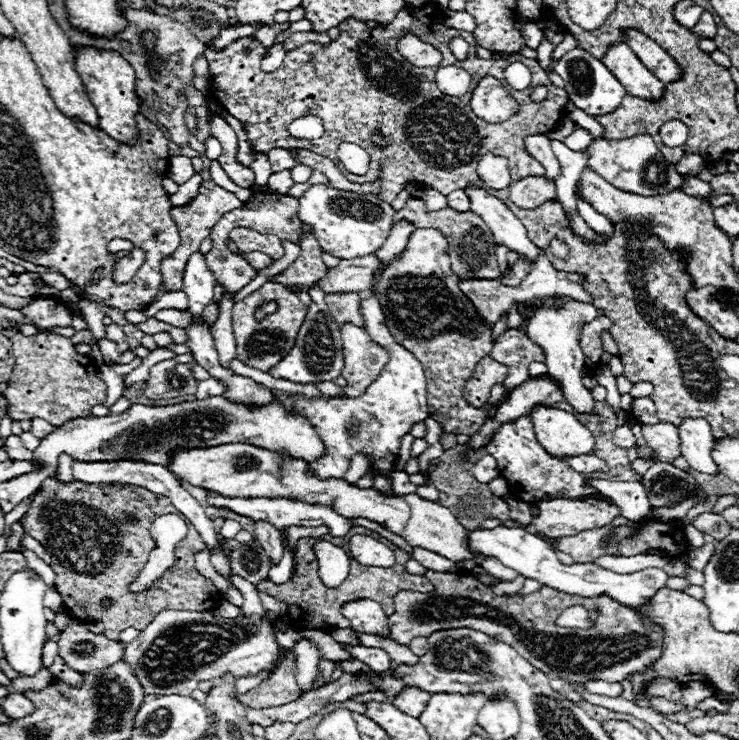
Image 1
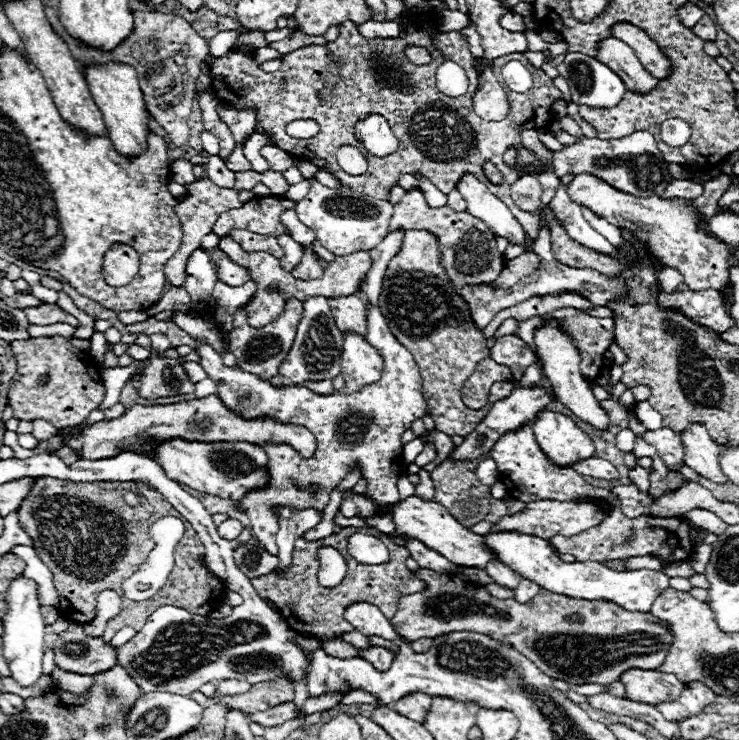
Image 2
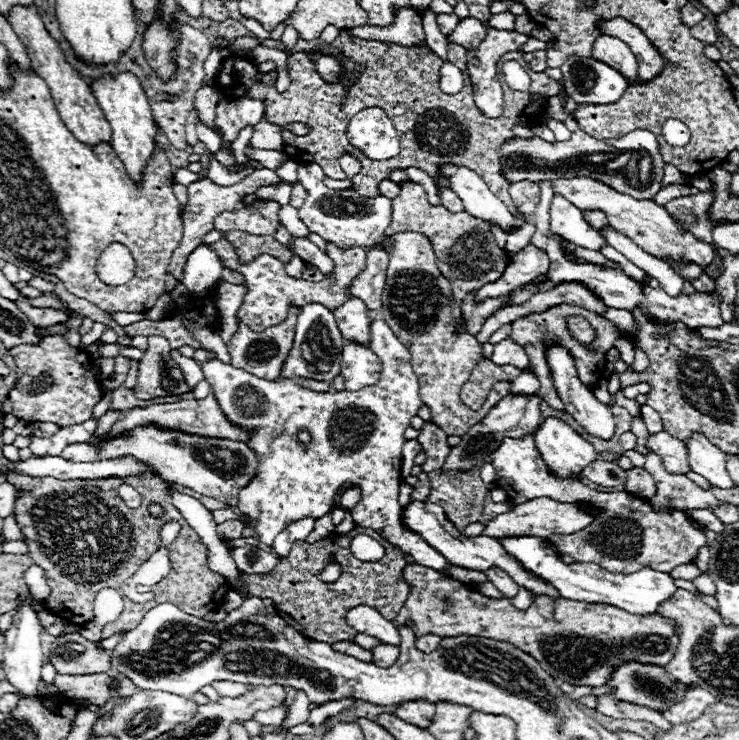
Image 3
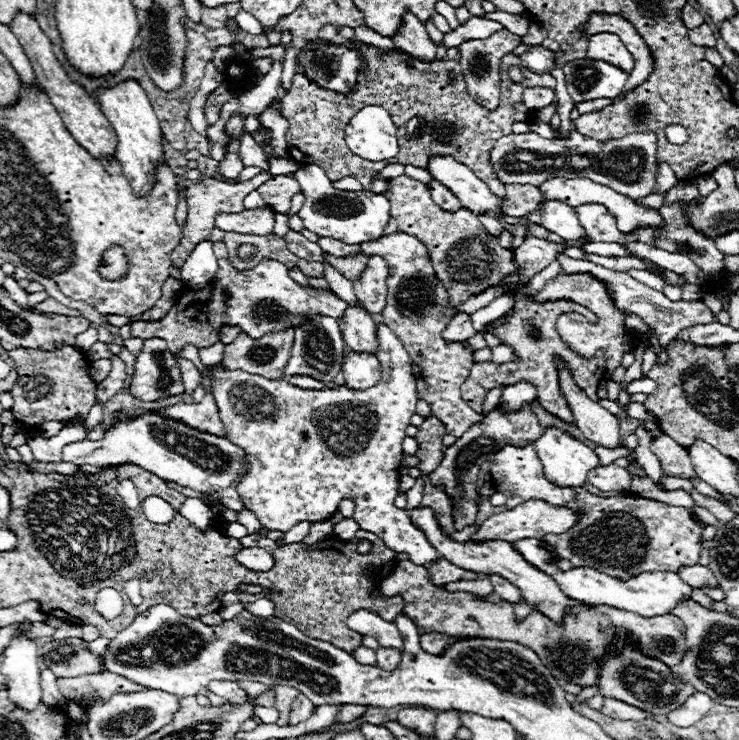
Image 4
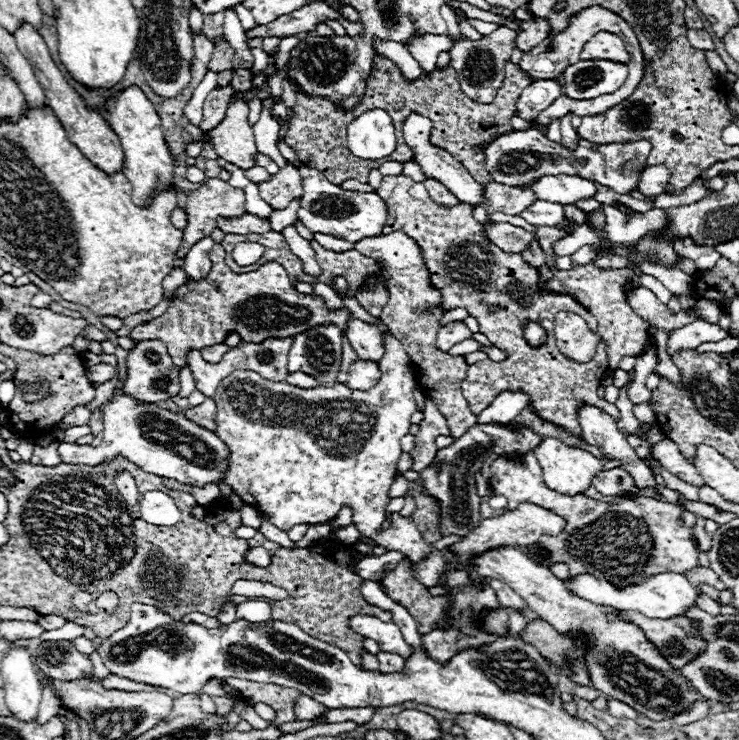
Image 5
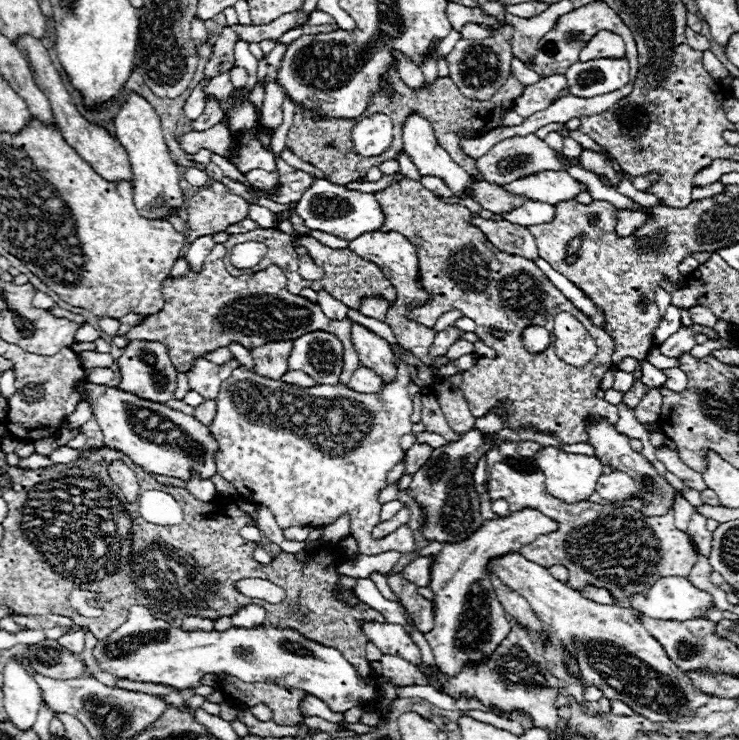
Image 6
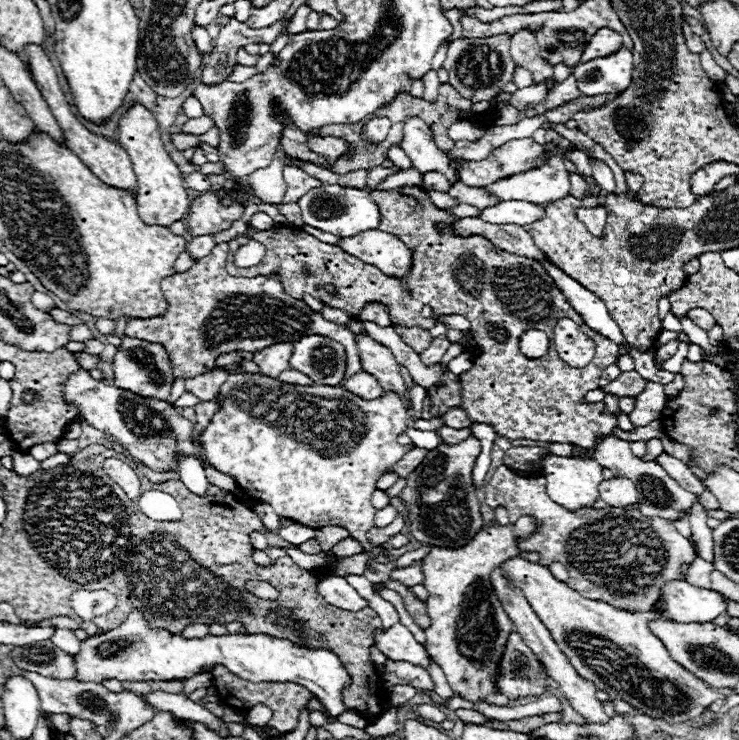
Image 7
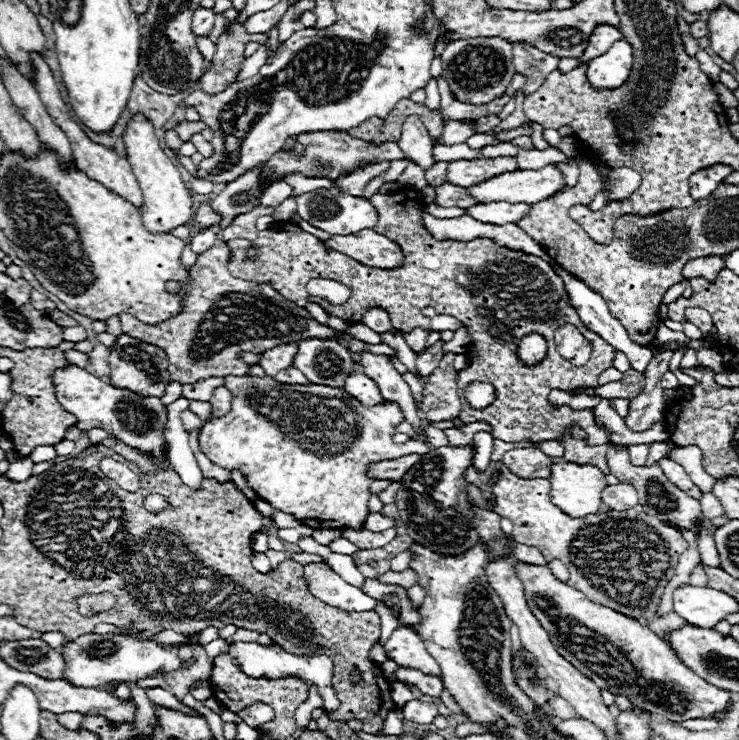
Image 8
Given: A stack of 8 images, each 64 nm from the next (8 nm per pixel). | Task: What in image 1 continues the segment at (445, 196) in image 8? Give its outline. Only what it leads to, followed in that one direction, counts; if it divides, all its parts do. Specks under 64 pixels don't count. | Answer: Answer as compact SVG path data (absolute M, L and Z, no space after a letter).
M526 176L510 184L510 200L524 210L532 210L556 196L556 184L542 176Z

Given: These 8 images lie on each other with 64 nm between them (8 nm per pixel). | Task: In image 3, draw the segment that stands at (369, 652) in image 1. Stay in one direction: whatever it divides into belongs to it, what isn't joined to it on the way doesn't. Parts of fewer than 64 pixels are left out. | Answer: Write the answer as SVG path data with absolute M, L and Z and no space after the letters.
M380 644L380 646L372 648L372 652L374 652L374 664L380 666L380 668L388 668L388 666L394 666L394 662L396 662L398 646Z

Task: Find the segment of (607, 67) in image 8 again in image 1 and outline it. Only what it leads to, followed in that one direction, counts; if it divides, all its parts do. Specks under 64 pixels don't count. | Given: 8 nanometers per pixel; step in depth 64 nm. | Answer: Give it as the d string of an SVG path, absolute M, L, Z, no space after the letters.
M570 50L566 52L560 60L556 60L552 64L554 72L560 74L566 80L566 92L568 98L586 114L608 114L612 110L616 110L616 106L620 106L622 98L626 96L624 86L616 80L616 76L592 54L588 54L586 50Z

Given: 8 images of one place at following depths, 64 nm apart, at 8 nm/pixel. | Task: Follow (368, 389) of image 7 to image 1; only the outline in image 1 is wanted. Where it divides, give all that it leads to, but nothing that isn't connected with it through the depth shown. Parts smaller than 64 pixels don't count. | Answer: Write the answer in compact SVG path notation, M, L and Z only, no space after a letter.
M344 324L340 326L340 334L344 342L342 376L348 382L344 392L348 396L360 396L380 376L384 364L388 362L388 354L370 340L364 328Z

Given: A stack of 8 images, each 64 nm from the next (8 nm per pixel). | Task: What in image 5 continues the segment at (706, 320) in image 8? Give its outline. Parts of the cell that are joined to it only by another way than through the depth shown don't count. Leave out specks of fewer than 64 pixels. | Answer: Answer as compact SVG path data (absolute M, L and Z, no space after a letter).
M701 298L697 300L694 306L696 314L700 320L706 320L706 322L712 322L712 324L718 324L718 318L720 318L720 308L714 304L711 300Z

